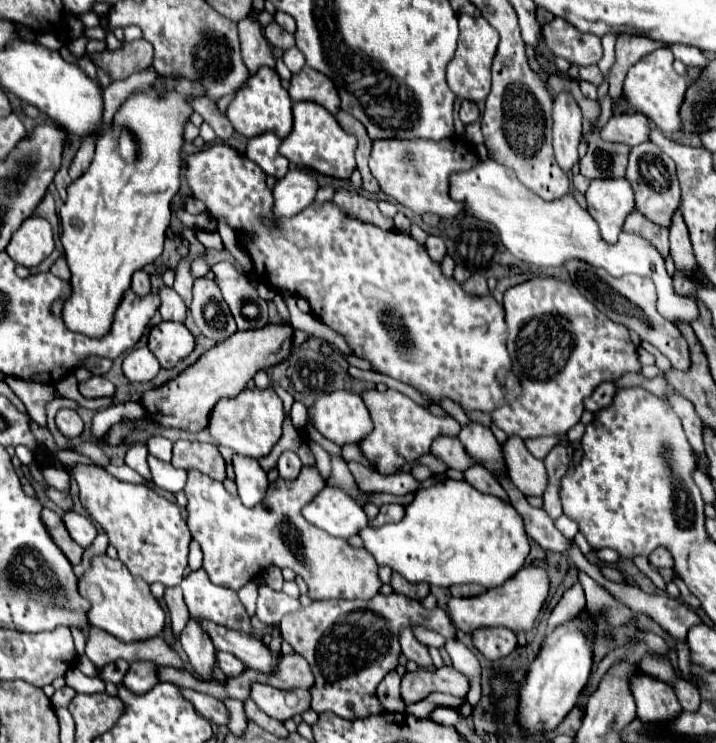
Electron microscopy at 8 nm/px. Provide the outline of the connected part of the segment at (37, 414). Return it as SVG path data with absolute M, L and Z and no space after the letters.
M5 377L5 383L21 397L21 401L25 403L27 409L31 409L31 417L35 417L35 421L39 425L47 423L47 403L53 401L57 397L57 389L53 385L41 385L41 383L29 383L23 379L15 379L15 377Z

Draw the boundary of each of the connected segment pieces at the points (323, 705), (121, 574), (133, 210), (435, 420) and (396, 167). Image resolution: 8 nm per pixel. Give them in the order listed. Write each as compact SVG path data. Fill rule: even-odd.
M399 593L375 595L369 601L313 601L313 605L283 617L281 637L309 661L315 673L315 683L309 689L311 709L317 713L333 711L343 719L359 719L381 713L383 707L375 689L385 673L397 667L397 657L401 653L397 641L399 627L413 623L425 625L447 639L455 637L455 627L445 609L435 607L427 611L419 601Z
M107 555L93 557L91 569L87 569L85 575L79 579L79 591L91 603L91 625L111 633L119 641L145 641L163 633L165 611L153 597L149 583L141 577L133 577L119 559L111 559Z
M167 77L167 97L157 97L155 91L135 93L131 95L121 109L115 113L115 123L109 133L97 139L97 149L91 167L75 179L67 187L67 199L59 211L61 217L61 243L65 247L65 259L71 269L71 297L63 307L63 323L67 329L75 333L83 333L87 337L103 337L111 331L115 309L119 307L125 291L131 287L131 275L145 265L151 265L163 253L165 231L171 221L169 203L173 195L179 191L181 181L181 145L183 145L183 127L191 117L193 109L187 105L187 97L203 95L199 85L193 85L187 79ZM127 127L139 141L139 161L135 165L127 165L119 157L117 139L119 129Z
M377 389L365 391L363 401L371 413L371 419L375 423L375 429L359 443L363 455L377 467L379 473L389 475L397 467L401 467L407 461L415 461L417 457L429 453L429 447L433 439L447 435L457 437L461 425L453 417L435 417L409 397L405 397L399 391L387 389L385 393L379 393Z
M447 137L443 141L399 141L383 139L373 141L373 151L369 167L373 177L379 181L381 189L395 197L399 203L411 207L415 213L435 213L443 219L455 217L463 211L459 201L451 201L449 179L455 173L473 169L479 163L475 147L465 137Z

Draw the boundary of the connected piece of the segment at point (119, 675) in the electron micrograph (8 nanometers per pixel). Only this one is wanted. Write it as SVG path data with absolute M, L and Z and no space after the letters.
M118 659L100 669L99 675L105 683L112 682L117 685L122 681L128 669L129 664L123 659Z

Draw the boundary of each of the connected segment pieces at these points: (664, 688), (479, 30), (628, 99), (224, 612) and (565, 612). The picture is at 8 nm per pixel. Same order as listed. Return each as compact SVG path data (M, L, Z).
M637 677L633 683L633 697L637 703L637 717L647 723L663 723L679 717L683 711L671 687L655 677Z
M459 15L459 43L453 61L447 65L447 83L451 91L469 101L483 101L491 91L491 63L497 51L499 33L485 21L485 17Z
M651 53L645 55L639 63L635 63L629 69L624 80L623 95L615 99L615 111L613 113L625 113L625 109L629 111L639 111L645 113L659 131L673 135L683 131L683 123L679 117L679 105L683 103L687 91L687 81L685 77L677 75L673 69L673 55L671 53Z
M197 569L187 575L181 581L181 589L193 617L197 609L199 619L215 621L217 625L239 625L237 629L251 634L251 619L241 605L237 593L231 589L215 587L209 581L205 569Z
M575 583L571 589L567 589L563 593L563 597L559 599L559 603L555 605L549 621L547 621L547 635L551 631L555 631L559 625L575 619L575 615L585 607L585 595L579 583Z

